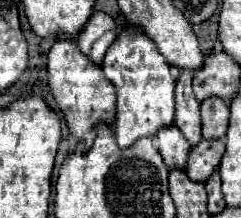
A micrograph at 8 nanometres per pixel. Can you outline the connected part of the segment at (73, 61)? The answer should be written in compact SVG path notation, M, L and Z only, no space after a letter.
M74 39L56 41L48 53L48 85L58 103L60 113L68 125L70 135L84 143L84 151L88 151L96 139L96 127L100 123L112 127L116 115L116 93L112 83L104 77L102 67L94 65L90 57L82 55L78 43Z

